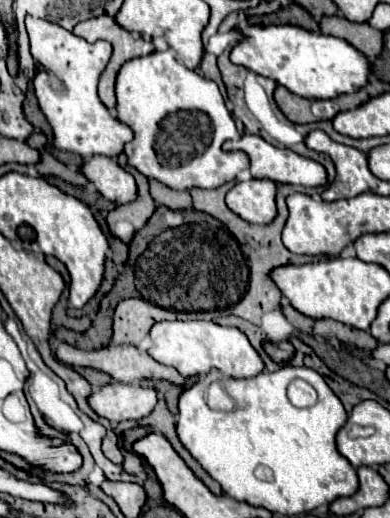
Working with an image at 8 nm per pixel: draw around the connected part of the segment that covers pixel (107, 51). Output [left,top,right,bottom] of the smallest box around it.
[25,16,133,158]

